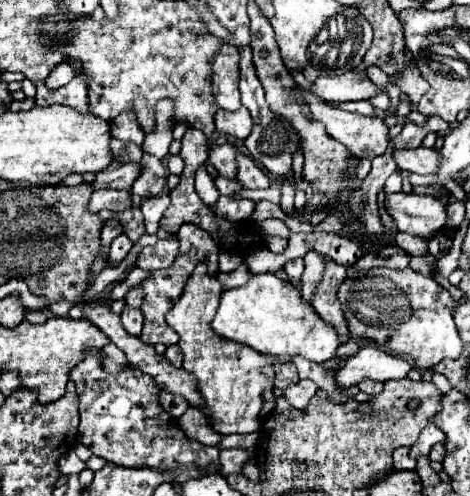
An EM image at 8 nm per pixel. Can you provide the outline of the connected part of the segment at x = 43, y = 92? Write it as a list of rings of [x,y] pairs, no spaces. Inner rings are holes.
[[[75,77],[67,85],[59,89],[49,89],[45,81],[37,83],[37,94],[35,103],[39,106],[46,107],[53,104],[71,105],[79,113],[89,113],[89,97],[87,97],[87,87],[85,87],[85,77]]]

